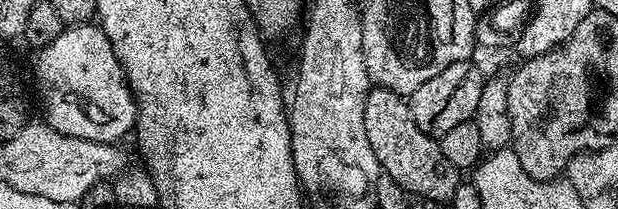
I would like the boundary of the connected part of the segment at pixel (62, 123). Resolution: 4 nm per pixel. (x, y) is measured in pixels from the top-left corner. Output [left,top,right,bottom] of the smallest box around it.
[37,22,137,144]

